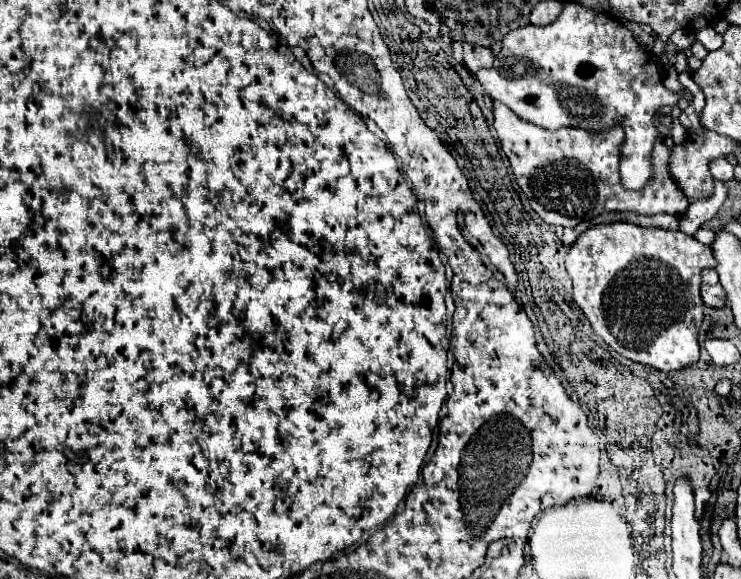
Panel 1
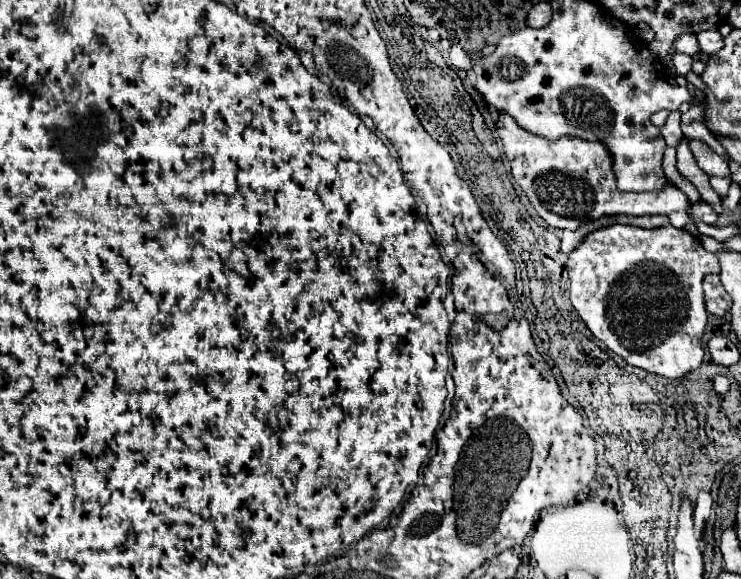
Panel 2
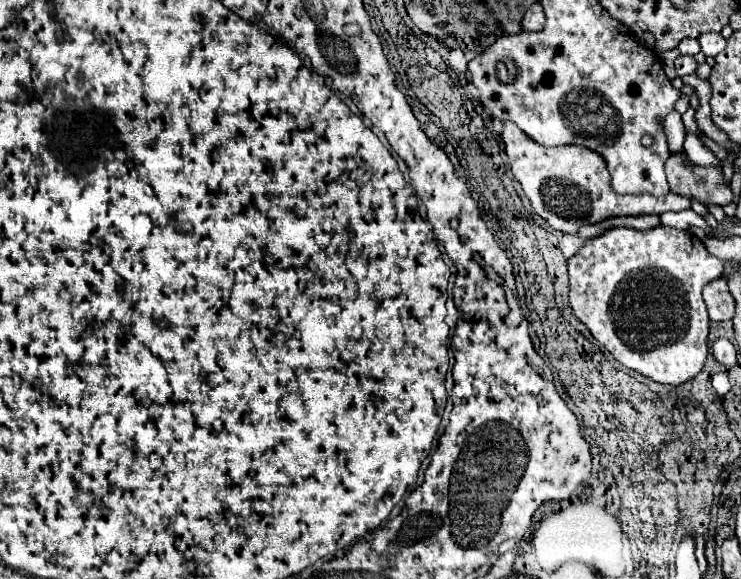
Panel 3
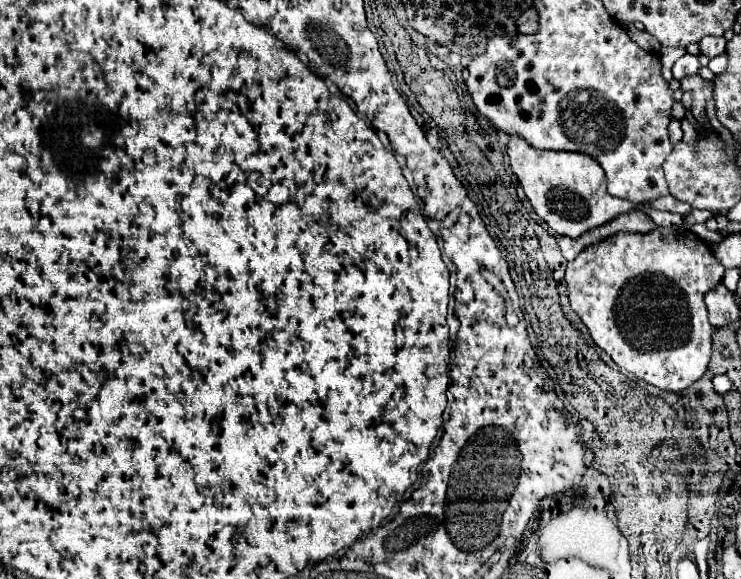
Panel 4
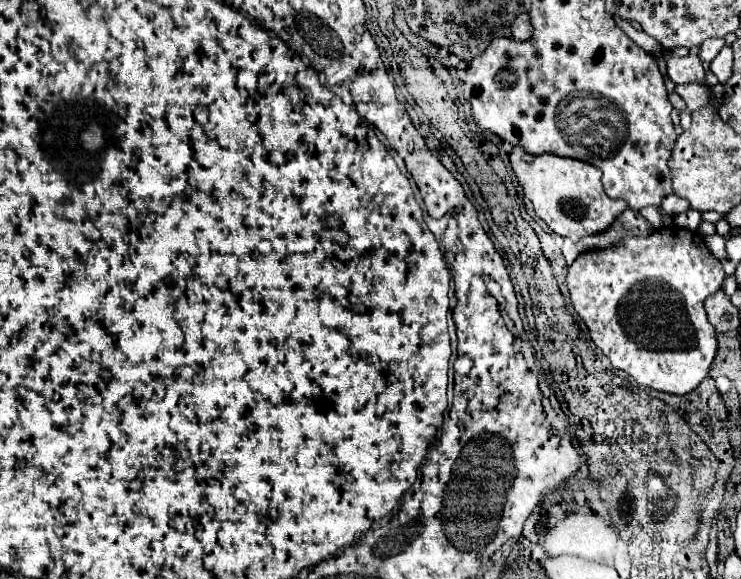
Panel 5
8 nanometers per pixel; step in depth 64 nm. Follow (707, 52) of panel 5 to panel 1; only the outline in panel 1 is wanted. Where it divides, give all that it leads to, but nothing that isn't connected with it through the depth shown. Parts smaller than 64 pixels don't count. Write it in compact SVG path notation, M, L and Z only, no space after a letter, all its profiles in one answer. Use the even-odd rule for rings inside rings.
M710 26L704 28L704 30L698 30L696 40L700 40L706 50L716 50L716 48L722 46L722 36L718 32L714 32Z

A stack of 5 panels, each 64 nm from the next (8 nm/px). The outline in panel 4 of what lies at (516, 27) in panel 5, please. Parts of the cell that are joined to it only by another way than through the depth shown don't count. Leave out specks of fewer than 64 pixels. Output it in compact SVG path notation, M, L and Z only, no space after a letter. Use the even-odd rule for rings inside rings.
M530 6L530 8L526 8L524 12L522 12L522 16L518 18L518 32L522 32L522 34L534 34L536 30L538 30L538 14L536 14L536 8L534 6Z

